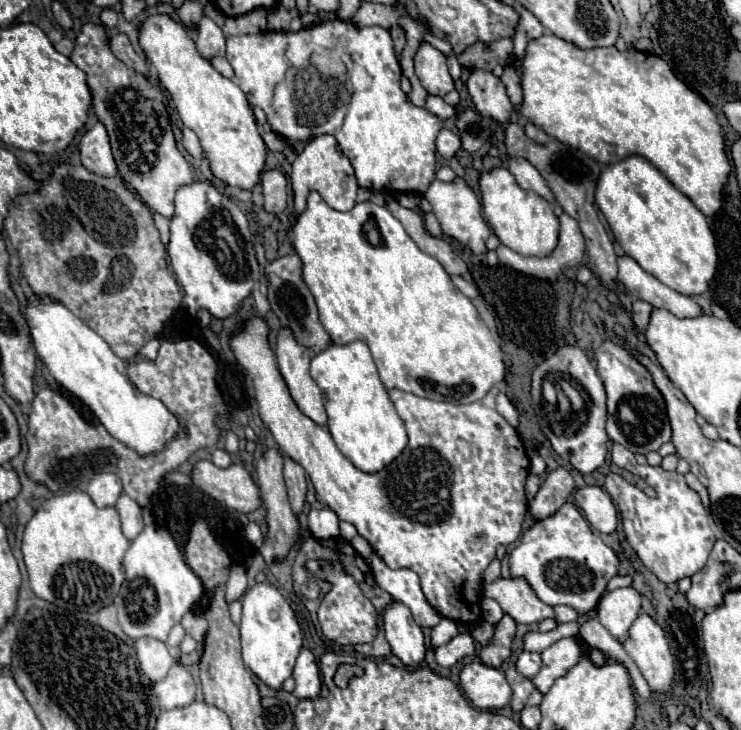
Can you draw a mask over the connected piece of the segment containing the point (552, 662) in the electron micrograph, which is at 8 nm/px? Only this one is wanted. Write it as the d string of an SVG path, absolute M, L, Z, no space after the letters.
M574 638L558 640L556 644L552 644L542 652L542 668L532 680L534 686L542 694L546 694L552 688L554 680L558 680L560 676L566 676L578 664L580 658L582 658L582 652Z

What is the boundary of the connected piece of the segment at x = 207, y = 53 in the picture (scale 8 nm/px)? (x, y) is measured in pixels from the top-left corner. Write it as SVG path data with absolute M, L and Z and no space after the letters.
M206 16L200 20L196 46L198 46L198 52L200 52L206 60L210 60L210 58L214 58L214 56L224 56L226 38L224 38L222 30L214 24L214 20L210 20L210 18L206 18Z

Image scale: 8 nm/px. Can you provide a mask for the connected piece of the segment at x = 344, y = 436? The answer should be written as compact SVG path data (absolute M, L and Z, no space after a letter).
M364 342L328 346L324 352L312 358L310 374L324 394L328 430L338 450L358 470L368 474L380 472L406 448L408 436L404 430L404 422L390 402L388 392L378 378L372 354Z

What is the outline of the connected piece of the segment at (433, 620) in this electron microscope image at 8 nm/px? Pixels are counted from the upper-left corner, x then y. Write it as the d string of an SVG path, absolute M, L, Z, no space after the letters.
M370 554L366 558L366 562L372 568L376 584L382 590L386 590L394 602L408 606L416 624L420 624L422 628L432 628L442 620L442 616L424 598L418 576L412 570L408 570L408 568L392 570L382 562L382 558L378 554Z

